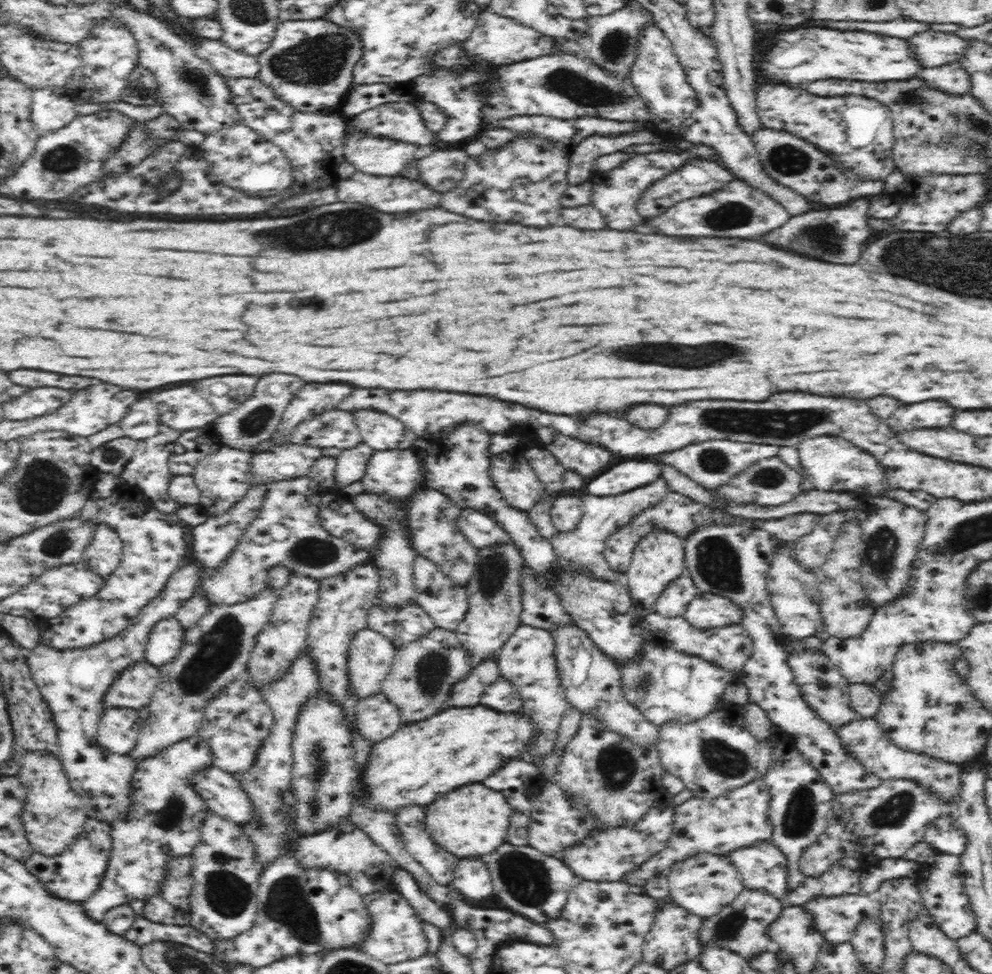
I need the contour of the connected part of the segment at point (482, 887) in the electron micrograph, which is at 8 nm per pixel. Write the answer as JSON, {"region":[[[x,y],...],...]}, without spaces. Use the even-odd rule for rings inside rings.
{"region":[[[460,860],[454,868],[452,886],[468,900],[484,900],[494,896],[489,870],[482,860]]]}

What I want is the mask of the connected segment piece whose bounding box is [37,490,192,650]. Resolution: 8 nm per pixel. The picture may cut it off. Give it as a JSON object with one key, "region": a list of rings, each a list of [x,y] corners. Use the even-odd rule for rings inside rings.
{"region":[[[114,490],[109,497],[100,500],[96,522],[113,528],[124,543],[121,564],[116,571],[105,577],[104,586],[98,591],[97,595],[81,600],[80,603],[72,605],[60,616],[53,619],[43,619],[44,622],[41,619],[37,620],[41,634],[40,642],[43,645],[58,650],[92,647],[119,635],[152,599],[157,598],[158,593],[165,587],[168,579],[174,572],[178,571],[178,568],[182,568],[184,560],[188,560],[188,556],[192,555],[192,551],[188,549],[186,543],[184,528],[180,524],[176,524],[175,517],[160,512],[143,495],[131,499],[130,497],[124,498],[120,492]]]}

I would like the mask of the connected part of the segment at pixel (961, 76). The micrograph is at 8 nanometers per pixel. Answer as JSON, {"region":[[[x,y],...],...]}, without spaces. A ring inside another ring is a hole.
{"region":[[[960,62],[938,66],[938,68],[922,68],[922,72],[918,72],[918,76],[924,78],[928,82],[928,86],[938,88],[938,91],[950,95],[963,95],[968,93],[971,88],[970,76],[960,66]]]}

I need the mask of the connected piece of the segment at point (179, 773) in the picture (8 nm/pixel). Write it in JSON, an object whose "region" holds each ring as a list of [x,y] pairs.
{"region":[[[195,732],[190,738],[180,740],[156,755],[138,761],[131,785],[131,810],[118,816],[118,820],[110,824],[113,846],[106,874],[98,890],[82,904],[90,919],[102,923],[105,913],[112,908],[130,904],[134,900],[146,902],[150,896],[156,896],[161,881],[166,878],[166,860],[169,860],[170,856],[186,856],[193,853],[194,847],[201,840],[203,820],[212,812],[207,808],[207,803],[194,791],[192,780],[196,772],[202,772],[202,769],[210,766],[214,766],[210,747]]]}

